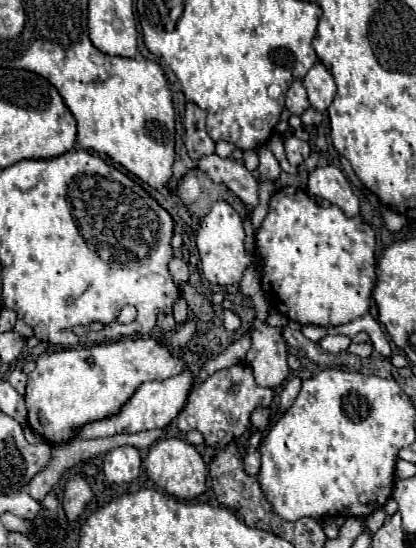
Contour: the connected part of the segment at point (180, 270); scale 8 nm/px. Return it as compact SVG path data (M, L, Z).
M172 258L172 260L170 260L170 264L168 264L168 270L170 270L172 280L176 282L176 286L178 286L178 288L182 288L182 284L184 284L184 282L188 282L190 272L188 272L186 262L182 262L180 258Z

